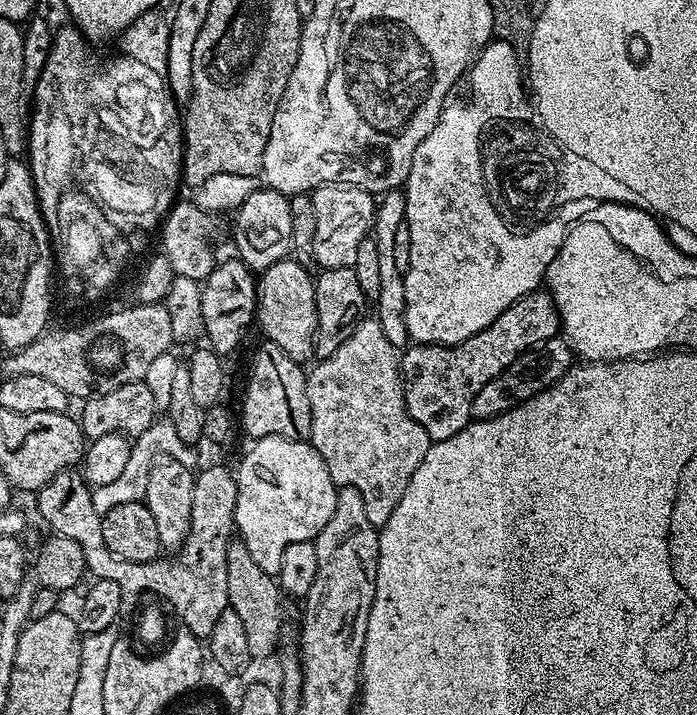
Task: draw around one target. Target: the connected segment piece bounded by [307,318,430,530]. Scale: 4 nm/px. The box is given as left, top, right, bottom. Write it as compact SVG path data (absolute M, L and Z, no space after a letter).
M375 318L361 319L354 334L330 354L330 358L319 361L313 372L307 373L308 397L310 398L310 443L322 454L330 478L339 487L354 487L365 503L366 518L379 530L394 514L398 498L406 490L414 470L426 458L430 439L423 424L419 424L407 412L403 396L403 382L400 376L401 353L392 345L390 338L382 334L382 326Z

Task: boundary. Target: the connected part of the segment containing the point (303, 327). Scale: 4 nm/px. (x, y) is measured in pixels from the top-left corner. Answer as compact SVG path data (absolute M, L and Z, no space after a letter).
M294 258L274 262L259 273L256 286L256 319L264 331L263 339L278 346L291 360L312 360L316 346L318 310L316 309L316 282L313 273L303 268Z

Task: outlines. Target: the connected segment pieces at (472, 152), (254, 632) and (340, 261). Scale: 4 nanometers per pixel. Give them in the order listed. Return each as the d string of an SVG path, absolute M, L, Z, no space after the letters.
M489 42L485 44L466 73L466 84L468 80L468 88L472 91L468 100L460 100L457 104L445 103L443 110L440 111L440 121L436 123L434 130L430 130L430 134L426 134L426 138L422 138L418 150L414 150L414 162L410 166L408 182L402 191L406 198L404 223L406 233L408 232L408 264L406 260L406 267L403 269L406 286L406 330L416 344L466 342L466 338L486 330L486 326L490 326L490 322L494 322L494 318L498 318L502 310L506 310L514 302L537 291L541 287L550 262L554 262L566 238L568 225L580 219L582 208L588 205L585 200L579 201L573 197L566 199L567 176L570 173L566 153L547 132L538 127L526 103L526 91L520 86L516 70L516 60L513 60L513 54L508 48L503 44L493 45Z
M239 538L233 539L226 550L226 574L228 575L228 606L242 618L246 639L253 661L264 660L280 644L280 631L284 628L284 604L277 577L266 574L258 562L246 550Z
M323 184L311 193L314 202L314 254L317 265L325 268L352 268L358 245L369 239L376 214L373 193L357 184Z

